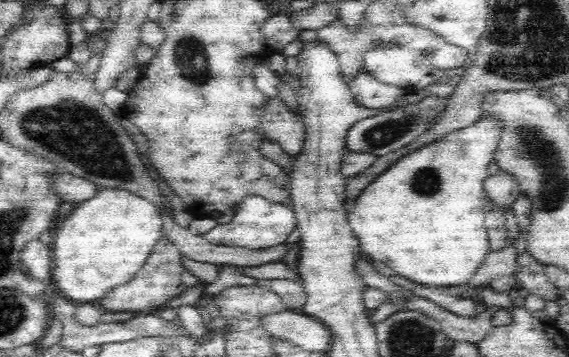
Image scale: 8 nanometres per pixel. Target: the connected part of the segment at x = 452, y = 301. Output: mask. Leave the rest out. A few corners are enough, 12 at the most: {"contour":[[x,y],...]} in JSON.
{"contour":[[413,284],[411,291],[457,315],[472,317],[475,300],[437,287]]}

